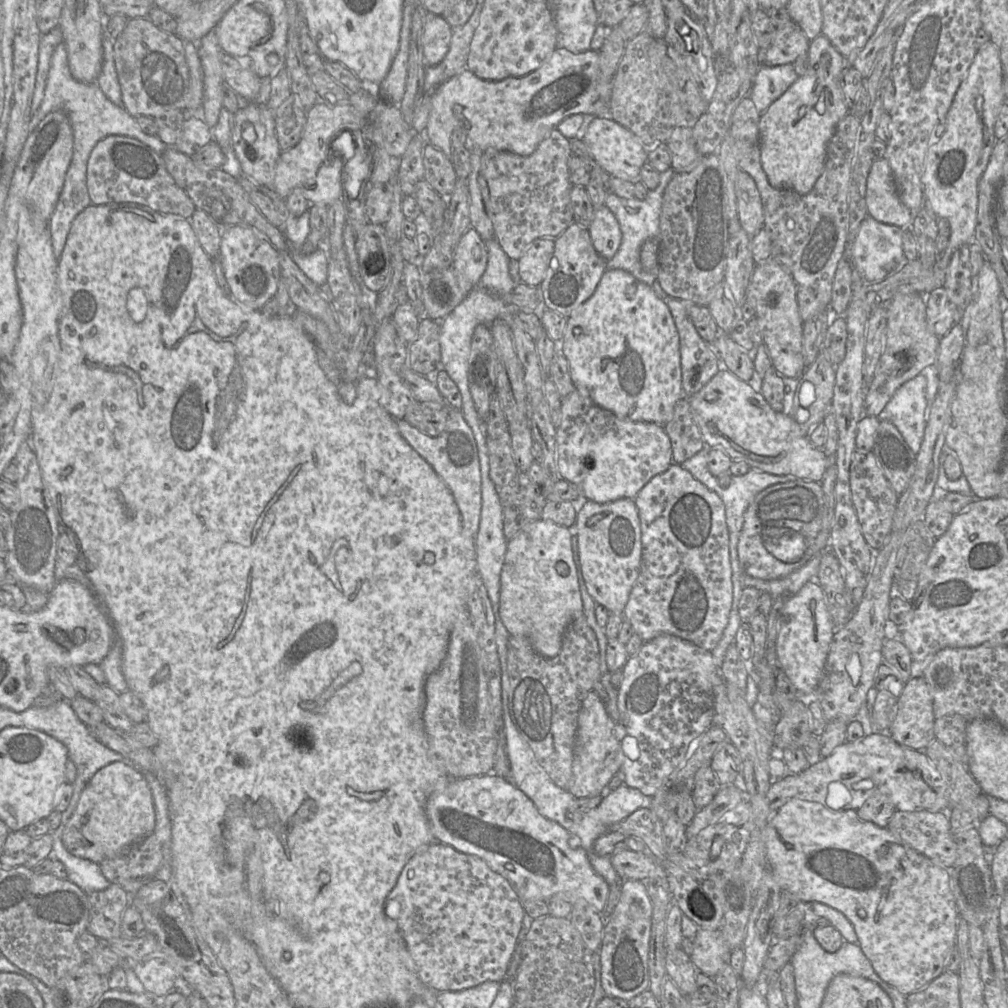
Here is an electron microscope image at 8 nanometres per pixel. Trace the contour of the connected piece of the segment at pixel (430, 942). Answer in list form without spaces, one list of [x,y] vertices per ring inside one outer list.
[[[433,841],[431,844],[416,852],[405,863],[396,879],[393,888],[386,897],[386,903],[394,903],[391,900],[397,900],[397,902],[399,901],[402,903],[400,916],[395,921],[404,944],[415,964],[416,973],[424,984],[437,992],[441,992],[460,991],[475,987],[486,981],[501,982],[506,980],[508,965],[512,959],[516,947],[517,937],[522,926],[525,910],[520,898],[508,880],[502,875],[493,871],[482,859],[457,851],[452,846],[439,841]]]

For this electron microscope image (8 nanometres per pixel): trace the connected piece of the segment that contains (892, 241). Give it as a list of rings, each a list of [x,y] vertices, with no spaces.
[[[869,214],[862,221],[850,250],[850,262],[865,283],[880,282],[899,272],[908,263],[902,245],[903,232],[900,227],[878,222]]]

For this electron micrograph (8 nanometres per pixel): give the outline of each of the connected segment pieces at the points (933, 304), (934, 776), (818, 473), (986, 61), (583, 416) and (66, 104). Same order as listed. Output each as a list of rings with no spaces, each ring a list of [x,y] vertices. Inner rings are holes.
[[[944,287],[920,294],[927,305],[928,328],[934,335],[941,338],[961,322],[963,313],[958,311]]]
[[[871,734],[857,741],[844,742],[836,747],[829,756],[821,758],[816,763],[809,765],[807,769],[799,774],[787,774],[781,779],[773,779],[765,795],[771,810],[771,817],[780,807],[793,798],[818,802],[825,805],[828,786],[833,782],[839,782],[845,785],[851,795],[851,801],[843,807],[844,810],[858,810],[868,798],[873,795],[882,794],[887,795],[893,803],[894,808],[899,811],[940,812],[947,811],[950,807],[941,774],[926,754],[901,746],[891,737]]]
[[[719,370],[699,392],[690,396],[688,401],[706,446],[722,449],[733,461],[746,462],[751,468],[770,474],[791,474],[815,482],[822,480],[828,467],[824,451],[811,444],[808,433],[804,433],[790,415],[774,411],[761,393],[756,392],[749,383],[740,380],[730,371]]]
[[[989,40],[978,49],[947,113],[945,131],[940,140],[928,148],[924,160],[922,184],[925,200],[930,203],[936,218],[946,218],[951,226],[948,245],[937,255],[936,264],[940,269],[947,270],[957,248],[976,243],[978,182],[998,140],[994,127],[1004,102],[1000,52],[997,45]]]
[[[577,389],[561,398],[561,422],[556,428],[556,467],[559,477],[577,485],[582,493],[582,500],[589,500],[595,503],[604,504],[622,498],[634,499],[638,492],[656,475],[665,472],[673,463],[672,446],[669,436],[662,425],[652,422],[634,422],[622,419],[613,413],[597,406],[590,398],[581,394]]]
[[[60,43],[52,54],[44,97],[39,108],[31,117],[31,129],[36,127],[47,114],[54,111],[63,111],[67,114],[74,138],[72,159],[59,199],[48,223],[53,252],[58,259],[64,249],[73,221],[81,212],[92,205],[87,188],[87,164],[91,151],[97,142],[109,135],[129,136],[139,140],[159,154],[162,154],[168,146],[157,136],[144,133],[135,118],[123,106],[112,103],[96,82],[82,83],[75,80],[69,69],[67,49],[64,43]],[[77,193],[82,193],[82,200],[77,201],[75,199]]]

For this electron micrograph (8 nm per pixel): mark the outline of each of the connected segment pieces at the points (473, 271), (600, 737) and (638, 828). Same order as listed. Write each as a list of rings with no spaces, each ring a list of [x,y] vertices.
[[[469,228],[459,240],[452,264],[464,293],[469,293],[479,283],[486,269],[487,260],[485,241],[474,228]]]
[[[593,690],[589,691],[582,702],[578,716],[572,779],[568,789],[575,798],[599,795],[620,770],[621,754],[615,726],[616,722],[608,715],[599,695]]]
[[[640,808],[624,820],[610,826],[609,831],[641,839],[649,854],[657,861],[667,857],[667,846],[660,819],[649,808]]]

